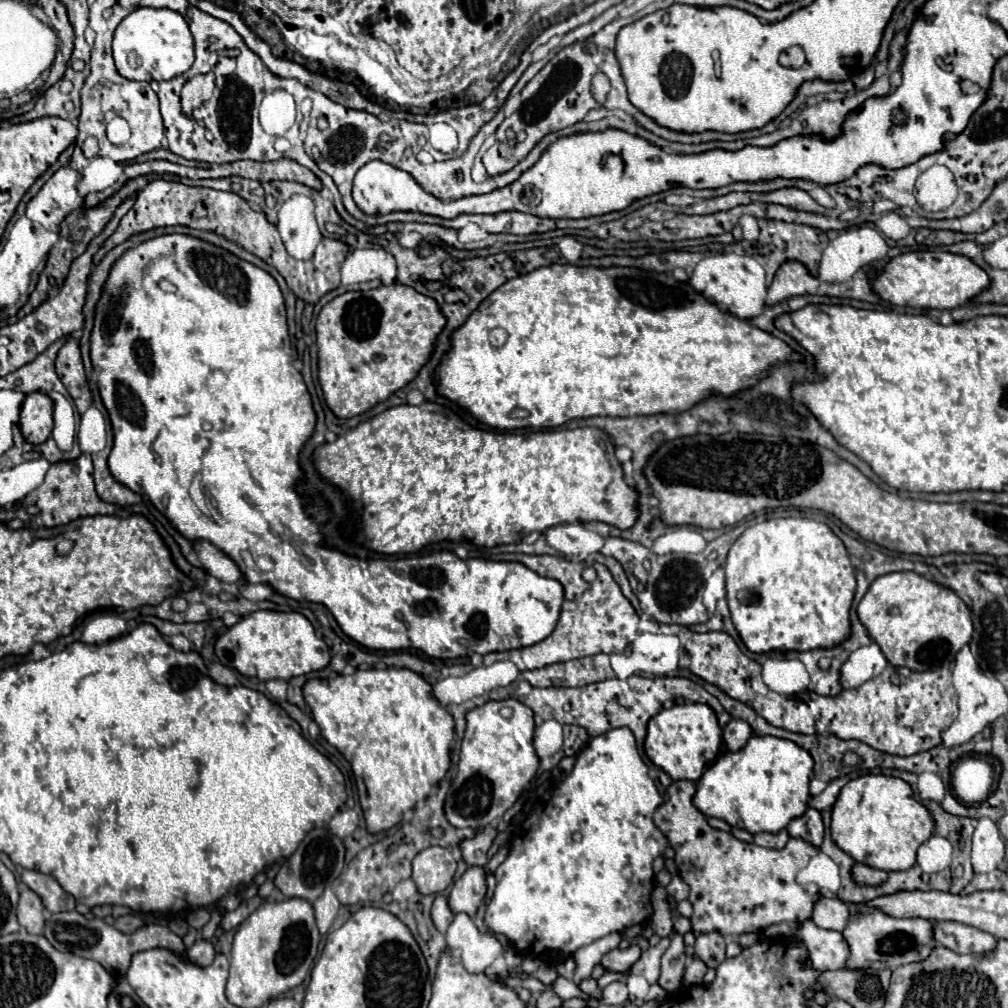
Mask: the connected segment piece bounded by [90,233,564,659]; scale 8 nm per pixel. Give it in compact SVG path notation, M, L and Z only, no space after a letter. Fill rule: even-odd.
M160 235L154 239L148 239L128 251L122 253L118 261L114 261L108 279L102 287L102 295L96 303L96 315L94 315L94 327L90 335L90 357L92 357L92 367L98 377L98 389L102 403L108 411L112 431L114 431L114 445L108 457L108 467L110 473L114 475L116 481L122 485L130 487L138 495L146 495L154 507L164 513L170 523L190 541L206 539L214 543L220 551L224 551L244 573L248 583L266 583L274 587L274 591L292 597L296 601L312 601L326 605L334 619L338 621L340 629L352 637L356 643L364 645L366 649L382 649L382 651L398 651L398 649L420 649L428 657L434 659L456 659L456 657L466 657L472 653L492 653L492 651L508 651L508 649L518 649L518 647L528 647L534 643L540 643L546 639L560 617L560 607L564 601L564 589L560 581L542 577L534 573L532 569L524 567L522 563L512 563L512 561L486 561L486 559L458 559L450 551L438 551L438 553L428 553L428 555L408 555L404 559L356 559L348 557L340 551L326 549L322 547L322 535L320 535L320 523L330 517L326 505L322 499L316 499L310 503L310 499L302 499L294 491L294 483L302 477L302 469L298 465L298 451L302 445L308 441L308 437L314 431L316 415L312 411L312 401L308 395L308 389L304 385L304 379L300 371L292 365L292 347L290 347L290 335L288 335L288 325L286 325L286 307L284 307L284 297L280 293L280 287L276 279L266 273L264 269L232 255L230 251L216 247L212 243L206 243L198 237L192 235ZM202 473L202 491L206 499L208 513L202 513L196 503L188 495L188 485L192 479ZM249 551L258 569L246 567L242 553Z

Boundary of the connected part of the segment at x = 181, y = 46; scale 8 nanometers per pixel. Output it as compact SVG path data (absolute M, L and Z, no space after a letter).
M138 7L114 31L114 61L122 77L166 81L186 73L194 63L194 39L186 19L172 9Z

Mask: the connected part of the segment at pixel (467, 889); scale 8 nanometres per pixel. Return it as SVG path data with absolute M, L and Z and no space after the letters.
M468 867L466 873L452 885L448 893L450 909L454 913L468 913L474 917L486 895L486 873L482 867Z

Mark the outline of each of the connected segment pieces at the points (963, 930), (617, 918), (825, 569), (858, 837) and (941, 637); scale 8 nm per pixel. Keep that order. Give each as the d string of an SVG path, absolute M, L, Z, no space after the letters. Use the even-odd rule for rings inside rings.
M936 921L932 937L956 953L986 953L996 949L996 937L956 921Z
M620 727L620 729L612 729L612 731L606 731L604 735L590 739L588 745L578 753L572 773L556 787L548 789L540 799L534 799L529 817L527 816L520 826L519 837L514 837L510 843L508 857L494 871L496 889L494 889L494 895L486 907L484 925L492 933L508 937L520 955L532 953L532 957L542 957L546 951L558 951L562 955L572 955L576 949L590 945L592 941L612 933L612 931L624 931L634 925L643 924L653 913L652 905L650 905L650 891L652 891L652 879L654 879L652 861L656 857L660 857L664 853L664 849L668 847L668 839L662 835L662 831L652 821L652 813L662 801L664 799L658 793L654 781L648 777L648 767L644 765L640 753L636 749L632 731L628 731L626 727Z
M786 517L752 525L730 547L724 571L732 621L752 653L810 651L818 647L834 647L848 639L850 607L856 591L854 567L850 565L846 547L826 523L804 517Z
M860 775L848 781L832 809L832 841L856 863L884 871L904 871L916 863L916 849L932 837L934 819L914 799L910 785L890 775Z
M898 571L874 579L856 613L892 667L936 669L950 661L972 637L972 619L966 603L952 589L940 587L914 571Z

